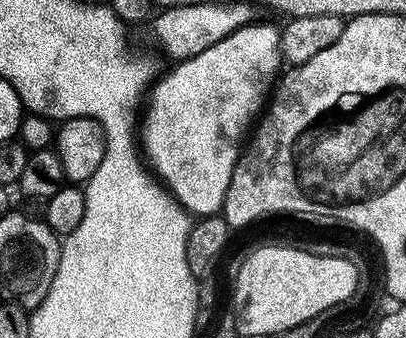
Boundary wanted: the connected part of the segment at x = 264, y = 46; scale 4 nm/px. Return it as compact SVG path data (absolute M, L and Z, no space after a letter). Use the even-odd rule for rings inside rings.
M258 25L240 28L220 40L220 44L179 61L175 65L178 67L168 71L159 82L157 79L149 91L140 118L141 153L149 169L191 215L214 216L221 211L232 172L238 163L240 147L279 77L278 66L283 65L282 49L278 46L279 27Z

